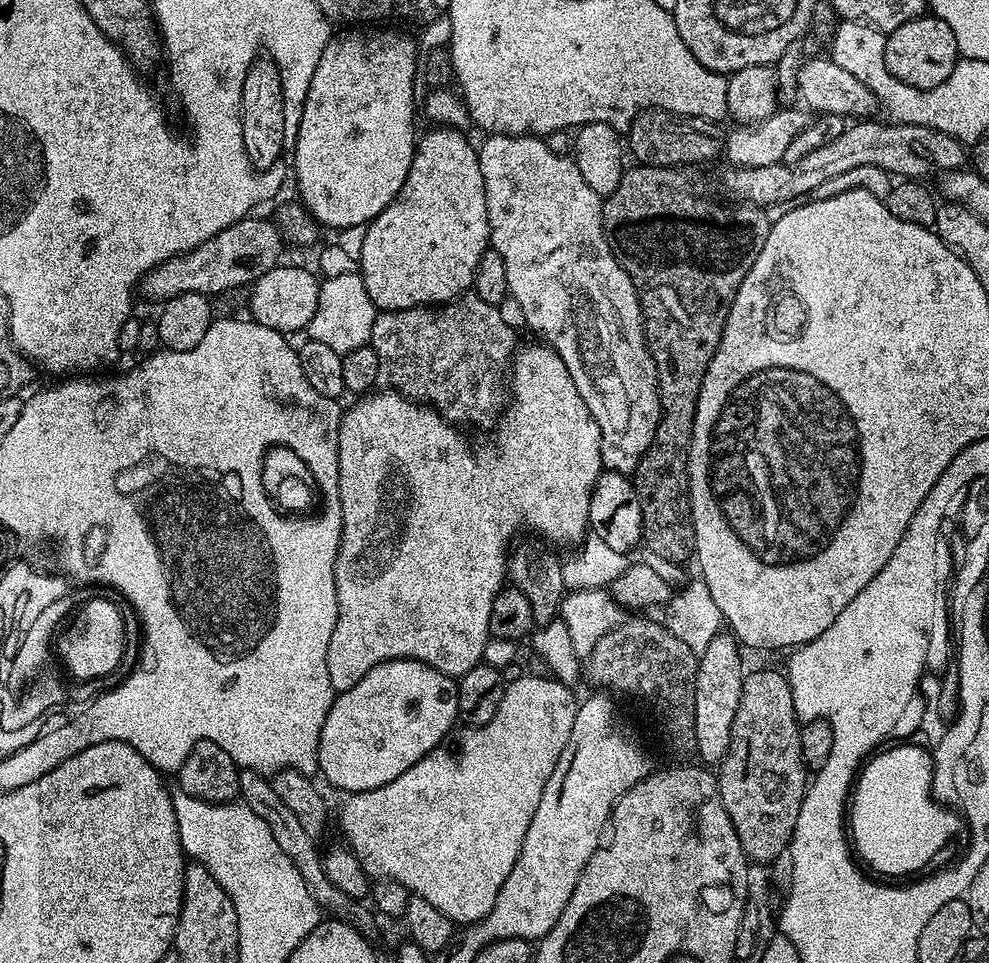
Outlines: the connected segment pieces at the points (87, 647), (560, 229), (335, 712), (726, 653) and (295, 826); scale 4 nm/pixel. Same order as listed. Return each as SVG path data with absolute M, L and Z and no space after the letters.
M86 590L84 596L72 598L72 604L76 608L76 622L74 630L64 638L62 652L76 674L90 676L106 672L114 664L124 666L126 658L118 658L122 646L130 644L130 650L142 648L145 625L135 600L130 600L128 596L102 596L100 602L100 596L92 596L92 592Z
M492 134L487 137L484 145L479 145L478 155L480 169L482 170L482 182L486 190L486 210L488 211L488 238L490 247L502 254L506 262L506 282L508 283L508 295L513 296L522 306L522 314L525 315L527 327L540 332L539 339L547 342L562 358L566 370L570 370L570 378L574 378L574 386L578 394L586 402L594 422L598 422L600 431L600 453L604 468L610 472L622 472L625 474L635 473L640 464L640 459L648 452L648 447L656 441L656 427L660 425L660 390L656 379L656 364L648 353L648 344L644 341L644 318L640 314L640 299L636 293L634 282L626 274L623 266L616 261L608 240L604 237L602 226L602 214L600 206L602 196L591 189L583 181L578 172L578 166L567 155L559 156L550 150L543 139L530 135L509 136L507 134Z
M387 660L378 666L374 666L374 670L370 670L366 674L366 678L362 678L362 682L358 682L354 686L350 686L350 690L339 693L333 699L330 710L326 714L326 722L322 726L322 734L320 735L320 745L318 746L318 772L324 775L330 783L336 788L341 788L344 794L353 792L365 792L366 790L374 790L378 786L386 786L390 782L398 780L402 774L406 774L406 770L410 770L419 760L426 754L430 754L435 748L441 747L445 743L448 731L452 728L452 723L457 723L460 711L458 710L458 690L456 689L457 681L451 680L444 672L439 672L432 665L432 662L422 660Z
M716 634L698 656L696 669L696 701L694 702L694 724L696 738L694 748L700 751L705 765L716 766L728 753L730 734L738 714L738 702L742 698L742 686L746 667L740 661L741 645L731 634Z
M241 771L240 796L243 803L247 804L250 810L254 810L254 814L258 814L268 823L270 834L274 834L274 840L278 842L278 846L282 846L286 858L290 858L290 862L298 866L298 874L302 874L310 894L316 899L317 906L333 917L348 918L352 912L354 900L327 877L322 852L316 849L317 841L310 834L306 834L306 830L302 830L302 826L298 823L298 818L290 814L290 810L284 805L279 792L276 791L273 781L261 776L259 772Z

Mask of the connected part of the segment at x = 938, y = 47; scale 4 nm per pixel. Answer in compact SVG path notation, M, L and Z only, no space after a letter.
M925 14L898 26L898 30L887 33L884 41L886 70L911 88L938 86L950 76L957 59L954 34L950 34L950 26L946 26L946 22L942 22L935 14Z

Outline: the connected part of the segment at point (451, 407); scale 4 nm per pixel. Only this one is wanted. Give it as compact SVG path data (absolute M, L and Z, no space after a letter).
M465 294L457 299L450 300L446 304L439 306L421 306L419 308L407 308L406 310L398 310L397 312L382 312L377 311L376 321L373 322L373 330L371 332L370 343L373 350L378 354L382 365L383 375L388 376L388 380L393 389L399 390L409 398L419 398L424 402L431 402L437 409L442 410L443 415L449 421L457 422L463 416L469 416L474 420L478 416L484 416L487 412L492 412L500 404L500 399L505 399L506 392L500 389L500 383L505 383L506 369L509 367L510 361L514 355L514 347L512 348L513 329L508 328L506 323L502 322L502 317L499 313L497 305L490 302L482 302L482 298L478 298L474 294Z

